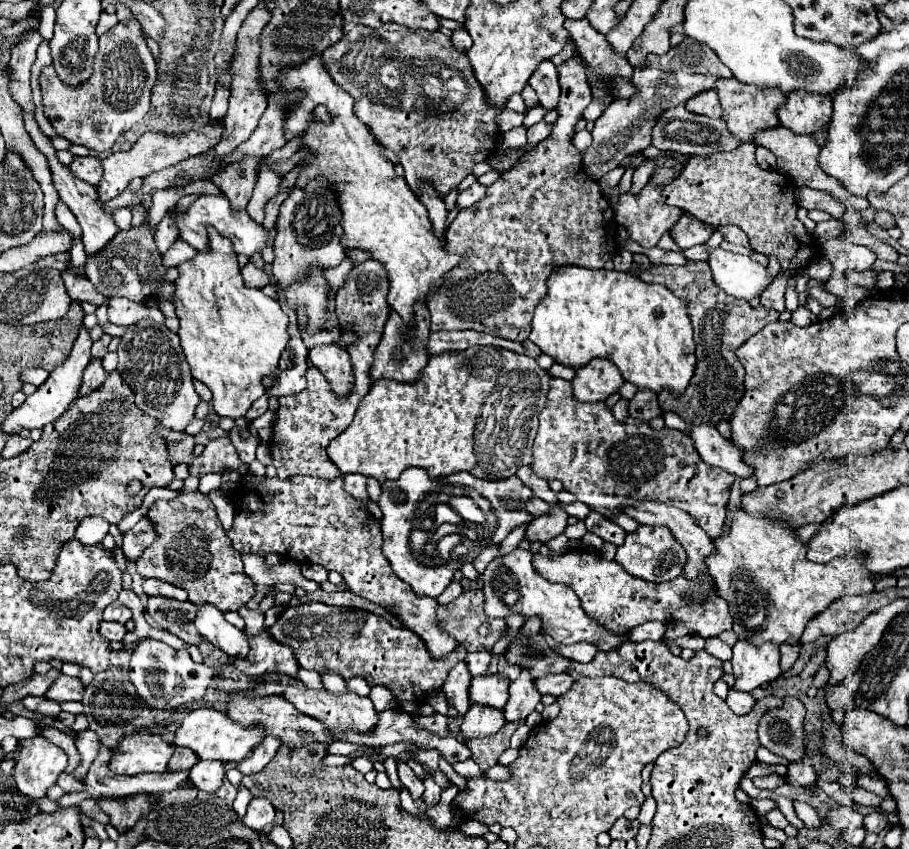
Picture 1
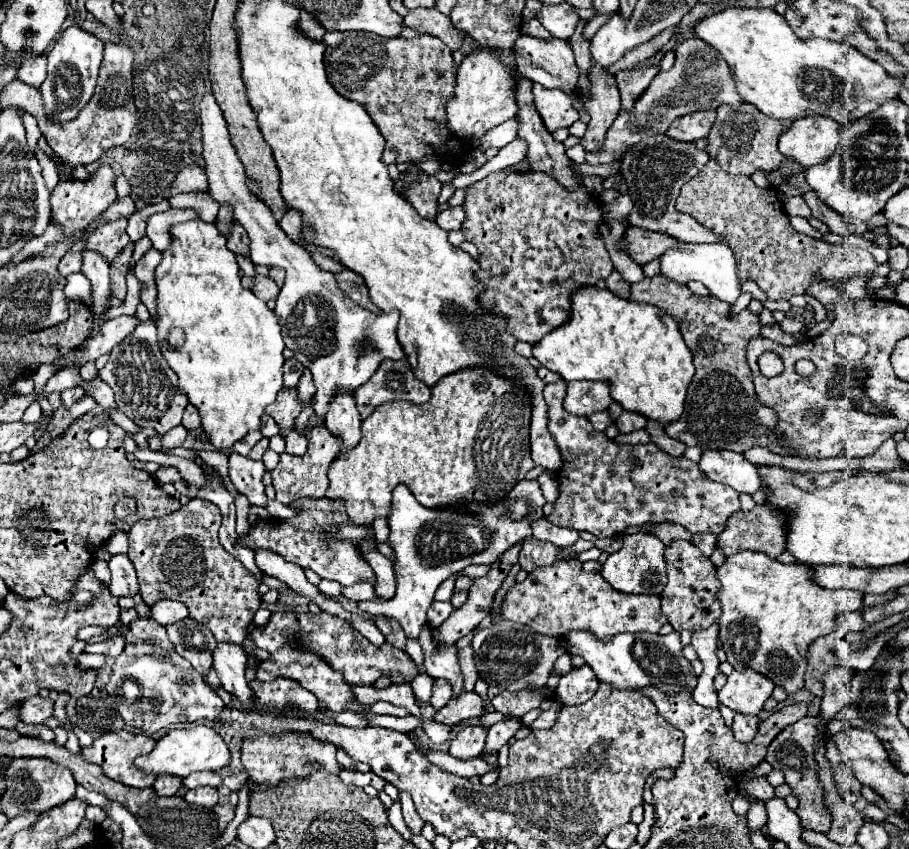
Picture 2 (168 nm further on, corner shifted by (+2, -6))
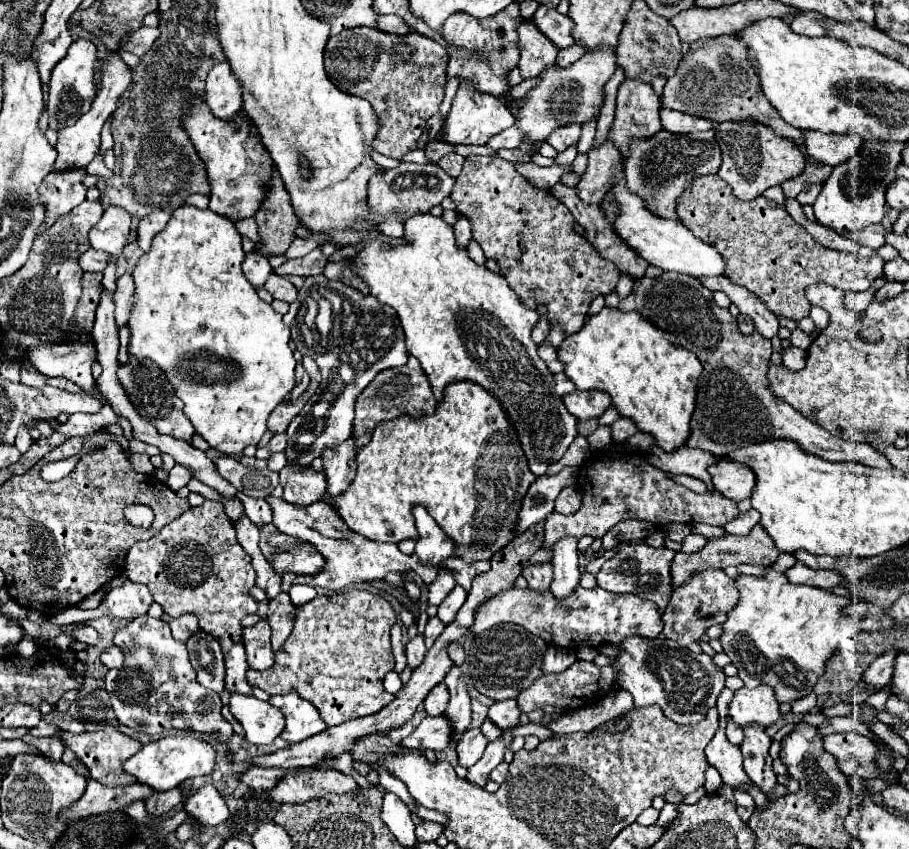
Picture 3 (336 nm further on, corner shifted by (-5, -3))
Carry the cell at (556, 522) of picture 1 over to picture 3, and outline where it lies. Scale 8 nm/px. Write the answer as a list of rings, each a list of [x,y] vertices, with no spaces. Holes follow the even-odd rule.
[[[549,563],[547,565],[527,565],[527,569],[523,569],[523,577],[527,579],[533,591],[547,591],[553,579],[551,565]]]

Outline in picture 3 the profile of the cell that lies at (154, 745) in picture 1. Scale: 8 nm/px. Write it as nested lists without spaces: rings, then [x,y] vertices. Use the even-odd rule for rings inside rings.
[[[105,727],[101,731],[95,733],[81,733],[81,735],[73,735],[73,733],[59,733],[59,739],[63,741],[63,745],[67,745],[89,769],[91,777],[107,787],[119,787],[119,785],[131,785],[135,783],[135,777],[131,777],[129,773],[125,773],[121,769],[121,765],[133,757],[143,745],[123,733],[119,733],[115,727]]]

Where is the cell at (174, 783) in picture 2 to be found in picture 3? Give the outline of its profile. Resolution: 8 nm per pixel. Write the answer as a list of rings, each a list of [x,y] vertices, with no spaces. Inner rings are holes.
[[[171,789],[171,791],[157,791],[153,797],[147,799],[145,807],[147,807],[147,813],[153,815],[153,817],[163,817],[167,815],[169,811],[173,811],[177,805],[181,803],[181,793],[179,789]]]

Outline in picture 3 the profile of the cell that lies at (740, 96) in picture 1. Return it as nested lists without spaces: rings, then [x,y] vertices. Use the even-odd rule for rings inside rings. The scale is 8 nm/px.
[[[725,121],[719,125],[717,141],[723,153],[719,177],[731,185],[735,197],[741,201],[753,201],[755,197],[763,195],[765,189],[783,185],[787,179],[801,175],[805,169],[805,159],[797,145],[783,137],[777,137],[769,127],[759,123]]]

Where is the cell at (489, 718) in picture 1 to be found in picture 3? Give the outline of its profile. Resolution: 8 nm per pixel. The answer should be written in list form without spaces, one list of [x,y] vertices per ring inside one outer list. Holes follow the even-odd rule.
[[[467,729],[459,741],[457,741],[457,755],[459,755],[459,765],[461,767],[471,767],[475,765],[487,747],[487,739],[479,729]]]

